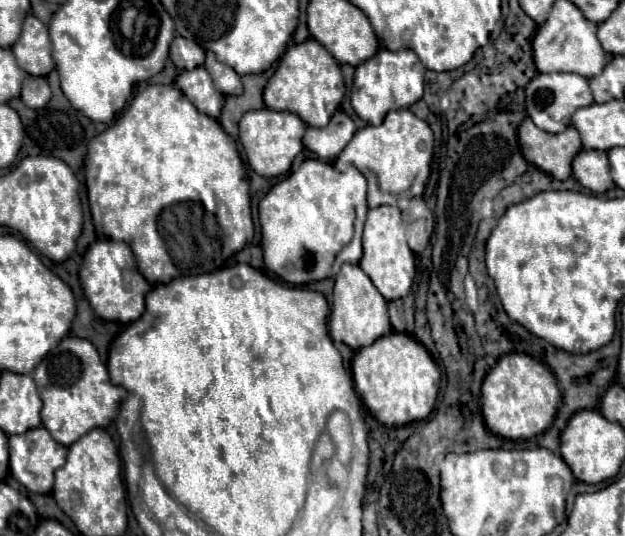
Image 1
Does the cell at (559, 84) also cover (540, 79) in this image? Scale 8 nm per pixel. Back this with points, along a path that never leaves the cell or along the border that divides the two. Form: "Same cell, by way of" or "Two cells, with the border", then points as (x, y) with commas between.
Same cell, by way of (549, 82)

